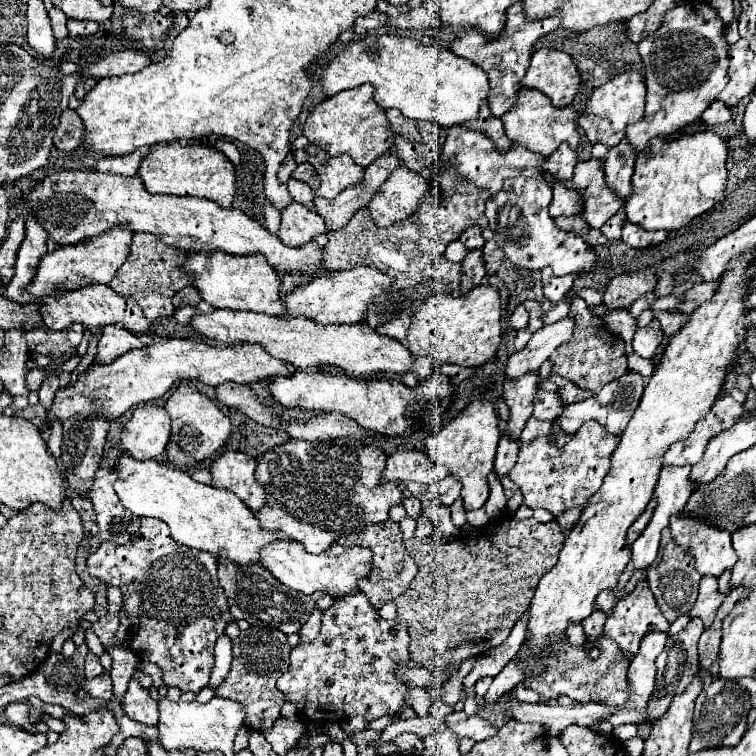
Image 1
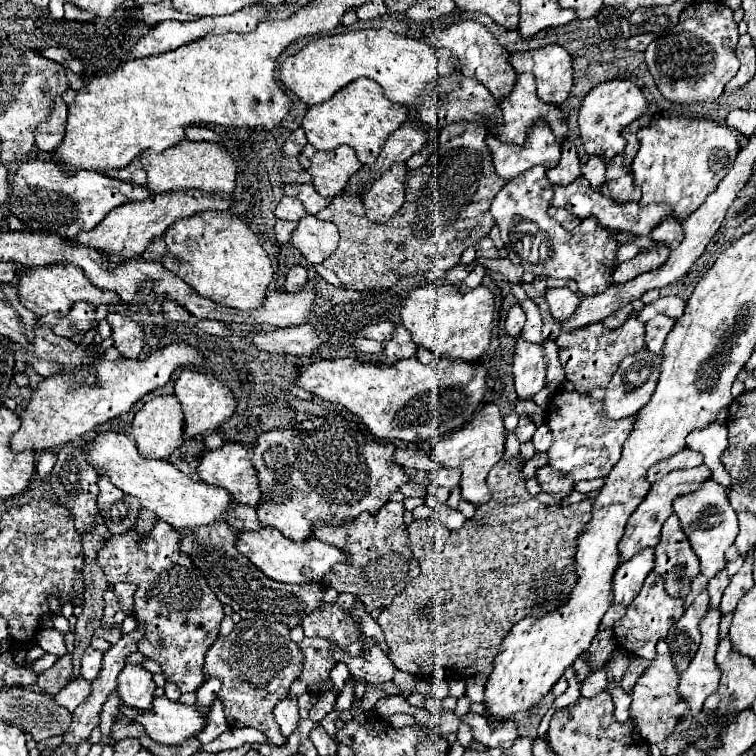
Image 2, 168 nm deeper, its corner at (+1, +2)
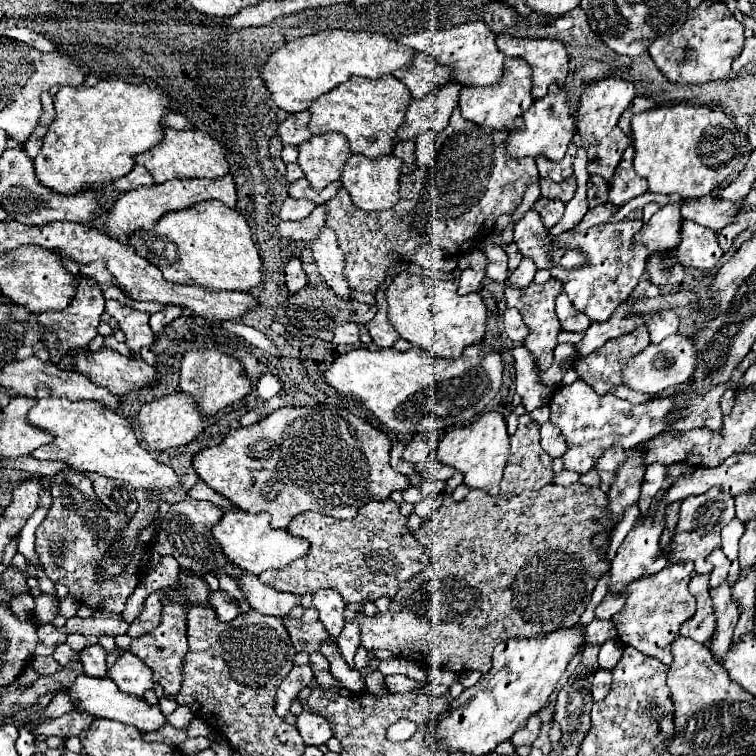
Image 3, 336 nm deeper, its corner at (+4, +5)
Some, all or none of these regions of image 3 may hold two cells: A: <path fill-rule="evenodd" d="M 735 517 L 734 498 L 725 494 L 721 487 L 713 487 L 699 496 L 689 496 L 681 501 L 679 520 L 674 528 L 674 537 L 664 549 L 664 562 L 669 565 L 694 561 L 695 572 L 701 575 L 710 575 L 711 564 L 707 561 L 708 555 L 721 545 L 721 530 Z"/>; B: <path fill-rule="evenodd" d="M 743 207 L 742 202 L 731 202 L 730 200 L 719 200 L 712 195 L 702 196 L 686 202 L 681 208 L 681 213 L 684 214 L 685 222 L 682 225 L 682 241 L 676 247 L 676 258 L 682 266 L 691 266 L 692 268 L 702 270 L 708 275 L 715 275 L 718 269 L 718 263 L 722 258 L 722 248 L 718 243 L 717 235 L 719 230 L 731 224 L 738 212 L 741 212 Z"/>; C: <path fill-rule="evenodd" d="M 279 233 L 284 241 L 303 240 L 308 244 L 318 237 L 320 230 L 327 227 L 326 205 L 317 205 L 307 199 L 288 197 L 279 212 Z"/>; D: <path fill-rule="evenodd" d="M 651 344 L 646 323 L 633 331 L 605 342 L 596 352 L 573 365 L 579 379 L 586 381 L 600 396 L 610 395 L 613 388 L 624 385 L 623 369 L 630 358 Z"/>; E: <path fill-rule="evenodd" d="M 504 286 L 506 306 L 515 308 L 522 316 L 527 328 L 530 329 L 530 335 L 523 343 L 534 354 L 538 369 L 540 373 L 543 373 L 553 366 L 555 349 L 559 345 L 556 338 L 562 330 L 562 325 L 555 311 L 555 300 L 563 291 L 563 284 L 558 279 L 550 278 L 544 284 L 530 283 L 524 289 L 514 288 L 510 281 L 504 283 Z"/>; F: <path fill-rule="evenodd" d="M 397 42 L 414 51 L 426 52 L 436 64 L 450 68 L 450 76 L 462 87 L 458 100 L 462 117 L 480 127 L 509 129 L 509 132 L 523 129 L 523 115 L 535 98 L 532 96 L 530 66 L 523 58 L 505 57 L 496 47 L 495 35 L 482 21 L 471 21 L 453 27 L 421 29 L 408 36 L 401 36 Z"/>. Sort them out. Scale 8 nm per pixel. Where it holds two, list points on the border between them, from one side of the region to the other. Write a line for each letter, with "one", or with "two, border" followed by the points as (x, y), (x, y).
A: one
B: two, border (685, 219), (691, 219), (701, 225), (710, 227), (717, 233)
C: two, border (317, 205), (302, 219), (297, 221), (281, 221)
D: one
E: one
F: two, border (505, 57), (498, 81), (490, 85), (463, 85)

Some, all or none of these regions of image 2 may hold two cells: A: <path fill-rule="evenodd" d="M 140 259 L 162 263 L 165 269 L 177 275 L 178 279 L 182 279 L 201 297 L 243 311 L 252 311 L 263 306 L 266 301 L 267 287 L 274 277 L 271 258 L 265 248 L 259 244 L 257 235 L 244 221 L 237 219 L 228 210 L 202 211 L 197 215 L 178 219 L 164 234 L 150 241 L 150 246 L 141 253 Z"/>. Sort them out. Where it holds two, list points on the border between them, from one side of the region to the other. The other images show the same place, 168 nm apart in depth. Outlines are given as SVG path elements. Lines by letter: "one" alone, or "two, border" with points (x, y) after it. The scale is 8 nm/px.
A: two, border (164, 234), (166, 255), (162, 262)

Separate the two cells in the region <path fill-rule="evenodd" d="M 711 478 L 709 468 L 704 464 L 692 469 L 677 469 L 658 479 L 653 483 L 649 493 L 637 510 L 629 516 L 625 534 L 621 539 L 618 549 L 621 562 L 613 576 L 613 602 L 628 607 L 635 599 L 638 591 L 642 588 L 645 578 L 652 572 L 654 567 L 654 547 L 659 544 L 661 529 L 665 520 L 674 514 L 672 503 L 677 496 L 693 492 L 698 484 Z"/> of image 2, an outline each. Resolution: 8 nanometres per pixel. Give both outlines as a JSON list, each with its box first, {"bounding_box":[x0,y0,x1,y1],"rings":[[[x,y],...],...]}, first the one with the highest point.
[{"bounding_box":[618,464,711,562],"rings":[[[701,464],[692,469],[677,469],[670,471],[670,473],[661,477],[661,479],[658,479],[656,483],[653,483],[645,500],[642,501],[639,507],[637,507],[637,510],[629,516],[625,534],[623,534],[623,538],[618,546],[621,562],[631,559],[640,549],[644,549],[645,547],[654,548],[657,546],[657,544],[659,544],[663,523],[674,514],[672,509],[674,499],[676,499],[677,496],[693,492],[698,484],[710,478],[711,472],[709,472],[709,468]]]},{"bounding_box":[613,547,654,607],"rings":[[[645,547],[619,564],[613,576],[613,602],[628,607],[654,567],[654,548]]]}]

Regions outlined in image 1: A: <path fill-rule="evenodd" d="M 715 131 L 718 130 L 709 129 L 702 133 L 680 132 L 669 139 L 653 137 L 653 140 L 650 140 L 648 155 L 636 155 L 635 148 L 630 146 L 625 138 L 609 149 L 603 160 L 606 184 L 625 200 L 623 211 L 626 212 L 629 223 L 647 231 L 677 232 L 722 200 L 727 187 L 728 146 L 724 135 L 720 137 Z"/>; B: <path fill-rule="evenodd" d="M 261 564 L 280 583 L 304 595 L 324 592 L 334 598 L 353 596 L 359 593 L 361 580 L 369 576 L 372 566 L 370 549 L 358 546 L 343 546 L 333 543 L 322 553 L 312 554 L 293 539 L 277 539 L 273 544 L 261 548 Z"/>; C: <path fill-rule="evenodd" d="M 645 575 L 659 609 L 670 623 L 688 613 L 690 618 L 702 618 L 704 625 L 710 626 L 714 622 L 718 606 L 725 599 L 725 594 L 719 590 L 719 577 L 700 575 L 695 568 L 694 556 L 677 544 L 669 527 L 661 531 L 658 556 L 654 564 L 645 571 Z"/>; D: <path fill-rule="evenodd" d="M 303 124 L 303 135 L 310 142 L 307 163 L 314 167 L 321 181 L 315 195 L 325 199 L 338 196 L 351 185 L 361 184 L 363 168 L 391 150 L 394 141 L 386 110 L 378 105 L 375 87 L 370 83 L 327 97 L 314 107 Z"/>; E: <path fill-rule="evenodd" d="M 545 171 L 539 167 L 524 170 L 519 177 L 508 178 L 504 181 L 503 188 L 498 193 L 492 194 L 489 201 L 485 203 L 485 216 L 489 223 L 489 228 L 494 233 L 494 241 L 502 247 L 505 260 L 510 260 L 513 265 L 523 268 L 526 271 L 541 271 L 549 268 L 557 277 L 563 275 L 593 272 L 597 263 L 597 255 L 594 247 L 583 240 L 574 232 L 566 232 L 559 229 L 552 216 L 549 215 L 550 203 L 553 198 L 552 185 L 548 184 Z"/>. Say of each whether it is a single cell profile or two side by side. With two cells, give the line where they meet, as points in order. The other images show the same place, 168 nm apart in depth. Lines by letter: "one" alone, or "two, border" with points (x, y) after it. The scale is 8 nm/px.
A: two, border (637, 155), (633, 164), (631, 190), (627, 200)
B: one
C: two, border (703, 576), (699, 581), (698, 593), (689, 608), (689, 613)
D: two, border (310, 144), (315, 144), (331, 156), (346, 152), (363, 167)
E: one

